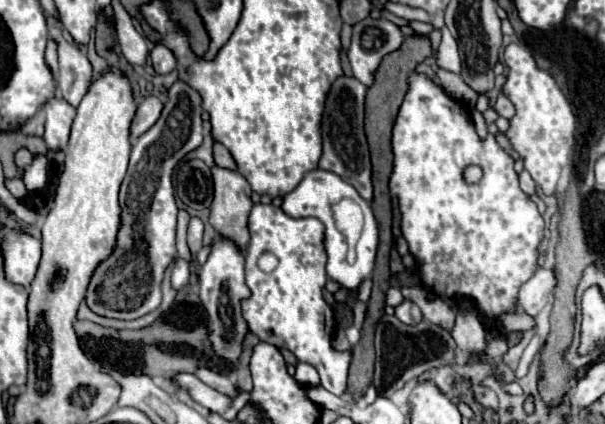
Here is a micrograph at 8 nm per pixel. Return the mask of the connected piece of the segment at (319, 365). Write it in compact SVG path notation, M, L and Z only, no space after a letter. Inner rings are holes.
M255 204L249 214L249 234L245 272L251 296L241 300L249 332L267 344L291 350L301 362L311 364L319 372L325 390L343 396L347 392L351 354L333 350L331 332L325 326L329 306L323 300L323 286L327 282L323 270L323 262L327 260L323 254L323 224L317 218L291 218L273 204ZM263 252L277 256L279 264L273 272L259 270L257 260Z

